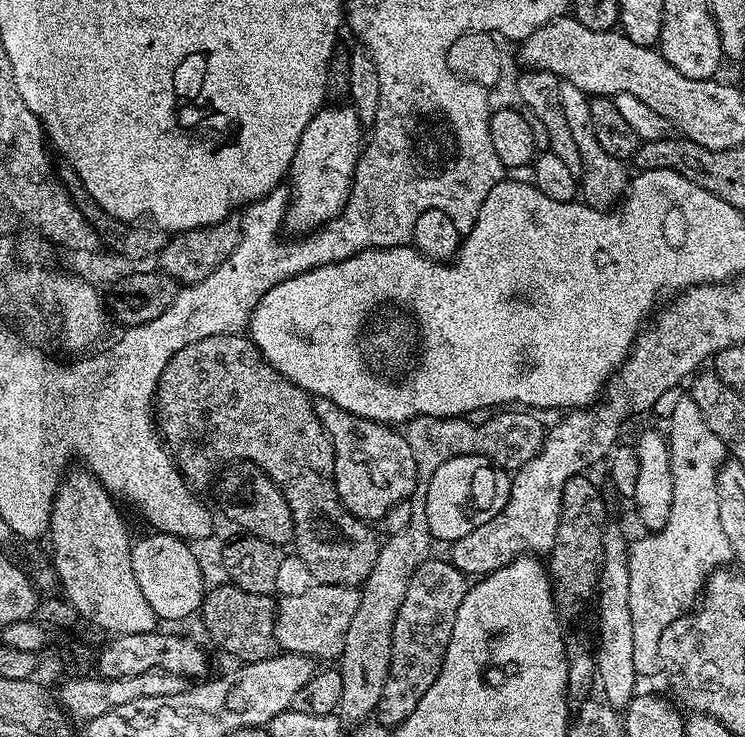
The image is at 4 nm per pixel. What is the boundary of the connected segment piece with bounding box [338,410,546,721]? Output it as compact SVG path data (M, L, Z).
M496 410L481 424L471 424L459 416L415 416L408 421L403 433L410 442L410 450L414 450L417 475L410 497L412 513L402 534L388 536L381 543L374 570L360 588L358 610L354 610L350 630L346 630L344 649L338 657L338 670L342 674L342 702L338 712L345 721L364 720L379 709L392 670L392 631L396 615L414 570L433 555L434 537L426 522L428 479L442 462L450 462L455 456L481 456L505 470L526 466L526 462L538 454L546 435L546 424L536 416L539 415L532 410Z

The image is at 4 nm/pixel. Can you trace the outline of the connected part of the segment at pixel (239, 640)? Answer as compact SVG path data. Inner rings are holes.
M223 582L217 588L209 587L204 593L204 602L200 606L199 619L204 619L204 628L208 636L228 656L233 656L236 662L249 664L250 662L262 662L266 658L277 655L276 642L276 605L277 601L272 596L262 594L250 594L242 590L236 584Z

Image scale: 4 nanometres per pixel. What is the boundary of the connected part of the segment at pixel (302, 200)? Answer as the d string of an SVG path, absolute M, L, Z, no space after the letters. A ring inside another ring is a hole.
M325 106L310 118L310 126L302 130L298 150L288 170L287 179L292 180L292 184L283 225L294 234L307 234L339 216L352 189L352 179L362 151L362 125L352 107L332 107L336 108Z

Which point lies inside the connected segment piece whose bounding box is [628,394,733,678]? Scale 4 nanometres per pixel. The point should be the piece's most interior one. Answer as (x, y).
(668, 568)

